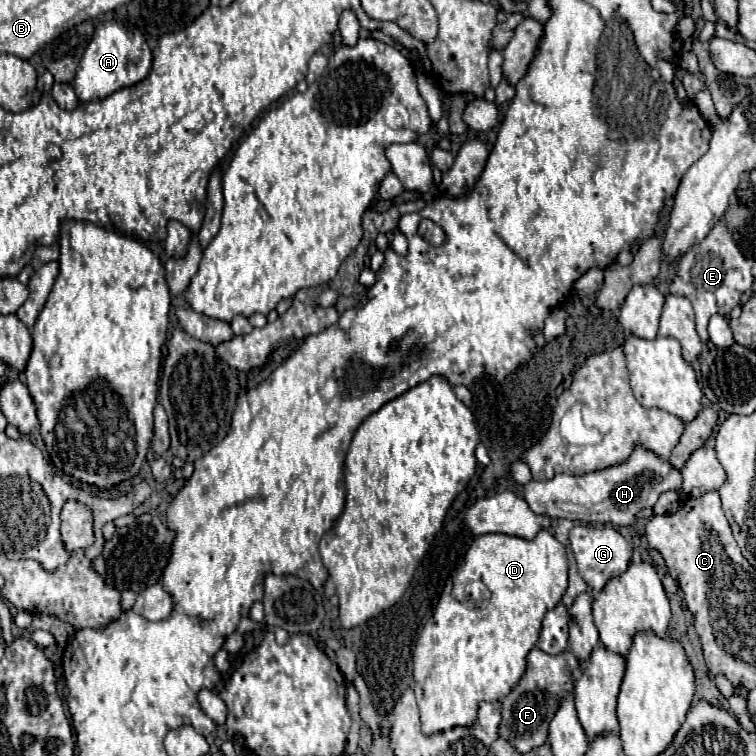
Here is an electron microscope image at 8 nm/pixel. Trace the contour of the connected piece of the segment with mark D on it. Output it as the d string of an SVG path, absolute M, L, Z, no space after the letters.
M542 530L534 540L508 534L482 534L466 552L464 568L452 582L452 592L441 594L434 616L424 624L414 648L414 694L424 736L454 726L472 726L480 702L498 702L518 684L526 670L526 656L538 642L544 614L554 608L566 592L566 550L548 530Z

